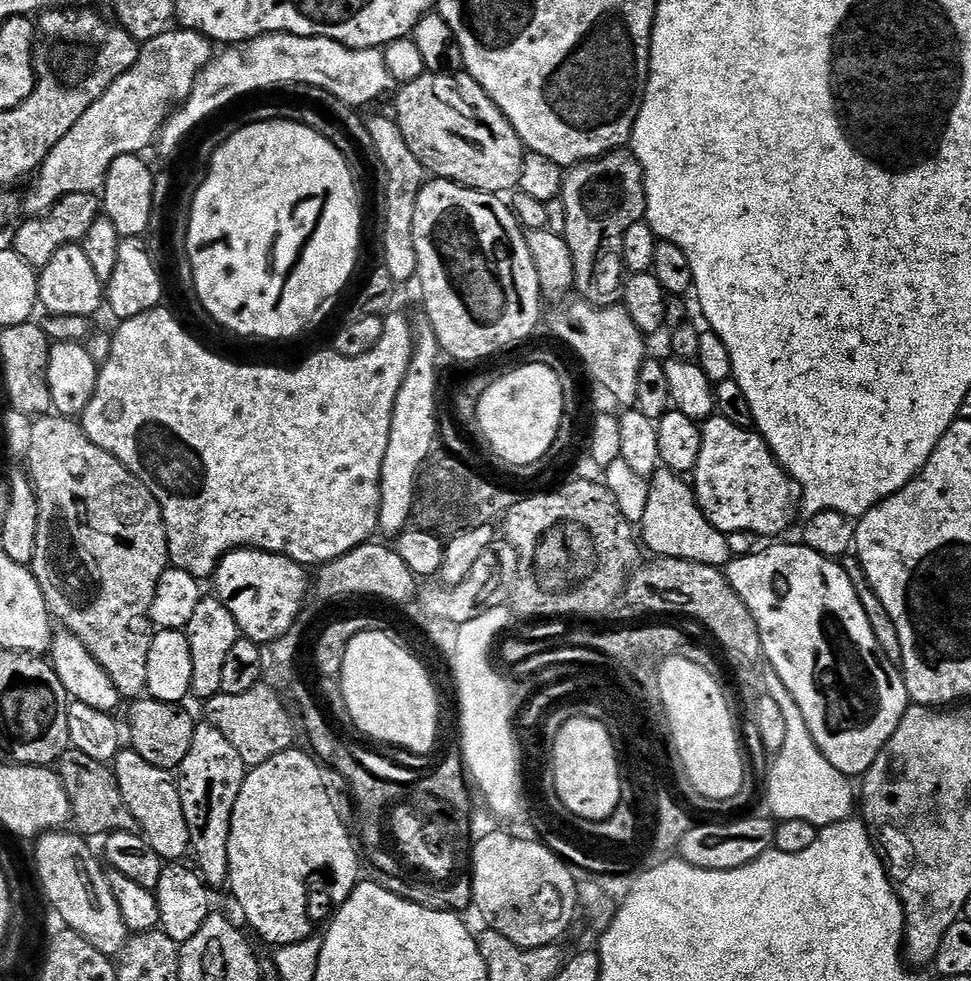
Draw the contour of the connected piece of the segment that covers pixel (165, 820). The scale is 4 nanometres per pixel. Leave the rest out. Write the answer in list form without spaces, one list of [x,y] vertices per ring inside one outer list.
[[[121,750],[114,761],[114,775],[118,782],[118,790],[122,790],[122,802],[126,802],[126,810],[134,814],[134,822],[144,841],[158,854],[158,858],[165,862],[180,862],[189,855],[192,843],[190,842],[190,826],[186,826],[186,814],[182,814],[182,798],[177,781],[167,771],[152,766],[142,758],[141,754],[133,750]]]

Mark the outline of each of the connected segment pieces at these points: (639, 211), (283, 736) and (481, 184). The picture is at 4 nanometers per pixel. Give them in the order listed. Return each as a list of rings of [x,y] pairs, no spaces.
[[[624,150],[609,152],[597,160],[588,160],[567,169],[564,177],[562,199],[566,206],[566,230],[563,237],[570,246],[570,258],[574,258],[575,291],[579,299],[585,300],[593,308],[614,308],[621,303],[626,279],[626,269],[622,258],[622,237],[630,226],[645,219],[646,190],[644,171],[635,156]]]
[[[266,682],[254,686],[254,690],[246,690],[246,694],[221,692],[219,696],[211,696],[206,701],[206,708],[208,708],[207,723],[222,730],[222,735],[230,741],[230,746],[234,746],[238,754],[242,754],[245,769],[251,770],[262,766],[262,762],[270,762],[274,754],[282,754],[293,747],[293,713],[280,697],[280,693]]]
[[[463,70],[455,74],[425,72],[414,78],[414,82],[399,85],[395,96],[395,122],[402,130],[402,138],[406,138],[406,146],[410,146],[414,158],[422,162],[425,173],[441,180],[463,184],[466,188],[476,188],[479,192],[508,194],[519,185],[526,151],[524,143],[520,141],[514,126],[510,126],[500,107],[488,97],[482,86],[478,86],[473,76]]]

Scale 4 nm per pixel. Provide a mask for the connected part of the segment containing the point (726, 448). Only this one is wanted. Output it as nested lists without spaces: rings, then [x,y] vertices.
[[[713,414],[703,421],[700,433],[702,434],[702,450],[698,450],[698,462],[696,463],[696,469],[691,472],[690,480],[694,485],[694,491],[696,494],[696,501],[700,503],[700,509],[703,510],[705,518],[713,524],[719,532],[725,534],[733,534],[732,532],[749,532],[752,536],[772,536],[768,538],[780,538],[784,531],[792,524],[792,515],[795,514],[796,508],[798,512],[798,504],[794,499],[794,484],[790,479],[784,467],[776,461],[776,456],[768,449],[768,443],[764,441],[760,433],[752,428],[739,428],[734,426],[734,422],[728,421],[727,418],[722,418],[718,414]]]

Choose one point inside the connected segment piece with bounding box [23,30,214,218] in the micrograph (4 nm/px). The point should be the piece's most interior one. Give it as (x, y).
(127, 119)

